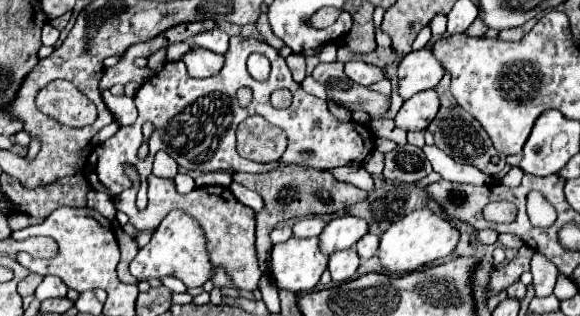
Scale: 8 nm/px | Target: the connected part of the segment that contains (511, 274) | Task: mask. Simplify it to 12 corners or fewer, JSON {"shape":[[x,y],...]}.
{"shape":[[527,245],[505,267],[489,277],[487,299],[517,283],[529,271],[531,251]]}

